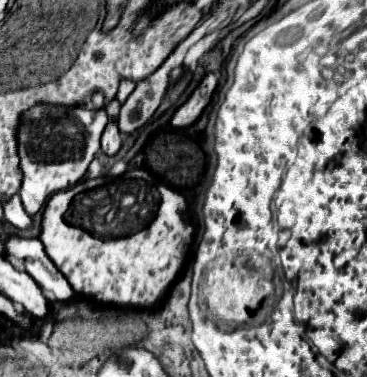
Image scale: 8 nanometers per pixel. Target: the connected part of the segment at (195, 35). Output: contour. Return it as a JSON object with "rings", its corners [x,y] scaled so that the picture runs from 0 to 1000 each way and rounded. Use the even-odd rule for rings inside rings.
{"rings":[[[545,64],[507,106],[496,106],[480,122],[480,133],[458,149],[458,159],[447,159],[447,170],[414,202],[392,207],[387,218],[371,223],[365,244],[349,255],[349,265],[327,286],[322,334],[327,334],[332,355],[354,355],[354,350],[376,345],[414,313],[414,302],[436,281],[441,255],[463,223],[463,196],[474,196],[474,186],[490,180],[512,127],[529,122],[550,95],[556,95],[556,74]]]}

